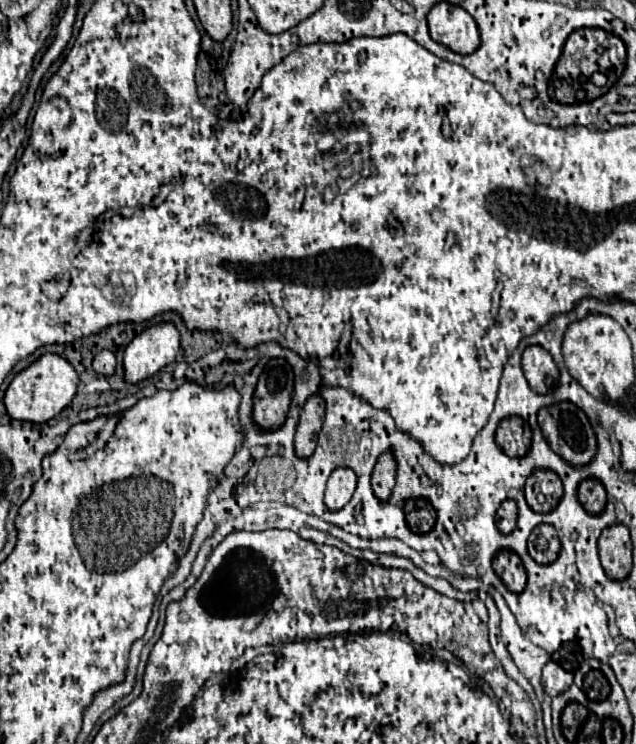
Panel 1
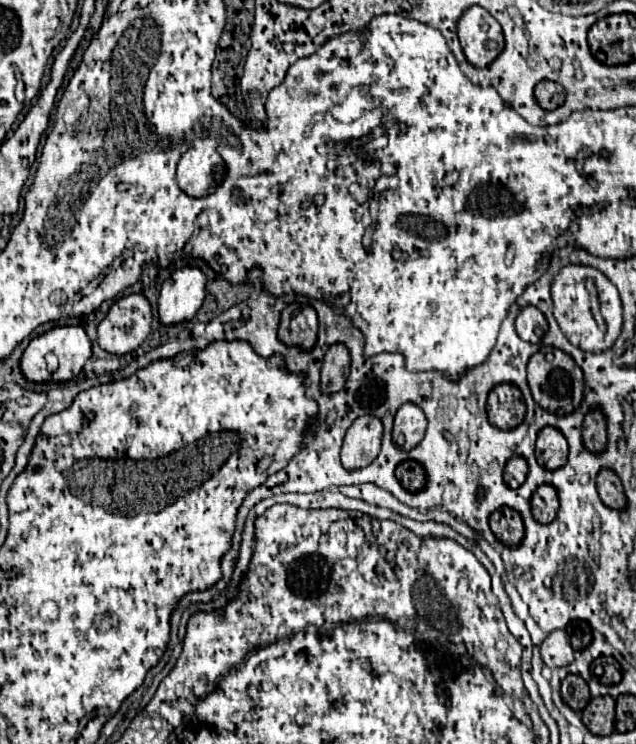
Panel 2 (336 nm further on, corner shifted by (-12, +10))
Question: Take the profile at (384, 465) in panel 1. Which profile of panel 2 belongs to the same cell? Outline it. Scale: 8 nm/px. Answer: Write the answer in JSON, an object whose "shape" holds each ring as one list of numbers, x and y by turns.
{"shape":[[403,403,395,415,393,441,409,451,423,439,425,429,427,429,427,419,423,409,415,403]]}

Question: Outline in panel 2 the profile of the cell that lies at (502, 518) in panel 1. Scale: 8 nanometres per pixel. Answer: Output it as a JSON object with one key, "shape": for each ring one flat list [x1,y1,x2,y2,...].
{"shape":[[523,457,509,459,503,469,503,477,509,487,519,487,527,477,527,461]]}

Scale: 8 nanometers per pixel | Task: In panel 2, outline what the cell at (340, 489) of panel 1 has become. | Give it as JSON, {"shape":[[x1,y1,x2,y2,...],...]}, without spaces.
{"shape":[[363,415,353,421,347,429,341,449,341,463,345,469,361,469,367,467,381,449,383,425,381,419,373,415]]}

